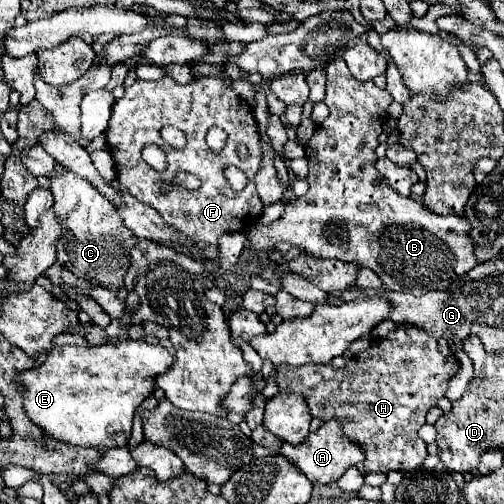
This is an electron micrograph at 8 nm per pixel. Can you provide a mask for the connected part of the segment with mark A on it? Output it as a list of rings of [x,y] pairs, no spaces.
[[[329,420],[317,432],[311,432],[299,444],[283,442],[281,448],[279,448],[279,454],[285,456],[287,460],[291,460],[313,484],[323,484],[323,486],[331,484],[331,482],[337,482],[339,476],[343,476],[343,472],[347,468],[351,468],[351,466],[355,466],[363,460],[363,450],[357,448],[357,444],[353,444],[351,440],[347,440],[343,436],[339,420]]]

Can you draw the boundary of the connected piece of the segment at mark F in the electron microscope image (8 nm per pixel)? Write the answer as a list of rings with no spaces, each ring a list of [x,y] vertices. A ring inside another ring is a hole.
[[[163,76],[159,80],[137,80],[125,90],[123,98],[113,104],[105,140],[117,166],[119,184],[123,184],[123,188],[127,188],[133,198],[155,208],[163,216],[163,220],[169,226],[177,228],[183,236],[207,244],[217,244],[221,234],[243,232],[257,224],[255,220],[263,212],[263,202],[253,184],[253,176],[261,168],[263,160],[263,150],[259,146],[259,128],[249,102],[245,102],[241,96],[235,96],[229,78],[203,76],[185,86],[177,84],[169,76]],[[163,126],[179,128],[185,134],[187,144],[183,148],[169,146],[159,134]],[[211,126],[219,126],[227,132],[227,142],[221,152],[215,152],[205,144],[205,134]],[[149,142],[159,144],[167,152],[169,164],[163,172],[153,170],[141,158],[141,150]],[[239,146],[247,148],[247,158],[239,158]],[[225,166],[237,166],[247,174],[249,182],[241,192],[231,190],[229,182],[223,176]],[[179,170],[195,174],[203,182],[201,188],[191,192],[171,184]]]

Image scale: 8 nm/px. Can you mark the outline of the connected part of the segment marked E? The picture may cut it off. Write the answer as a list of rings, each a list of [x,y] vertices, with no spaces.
[[[135,340],[105,346],[55,344],[41,366],[17,378],[23,386],[23,410],[33,424],[59,442],[99,450],[125,446],[137,406],[153,392],[155,376],[169,370],[173,360],[165,348]]]

